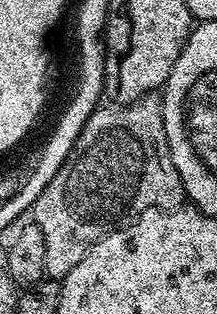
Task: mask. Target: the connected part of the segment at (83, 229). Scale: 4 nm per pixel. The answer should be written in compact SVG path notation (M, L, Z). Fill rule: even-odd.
M154 93L136 99L133 103L104 106L99 108L98 111L95 111L95 109L89 111L89 120L83 125L71 153L67 153L63 165L59 165L59 173L55 173L55 177L51 177L51 181L47 181L47 189L43 189L43 193L39 193L39 197L33 202L31 208L32 222L36 223L37 228L43 233L46 276L58 281L64 279L67 273L71 273L71 269L75 269L75 265L79 265L79 261L83 261L83 257L89 250L103 237L110 235L112 231L117 231L120 227L132 223L138 215L142 215L145 211L176 211L178 207L186 202L183 181L179 177L179 169L175 169L175 161L171 161L171 149L167 145L167 129L163 125L161 95Z

